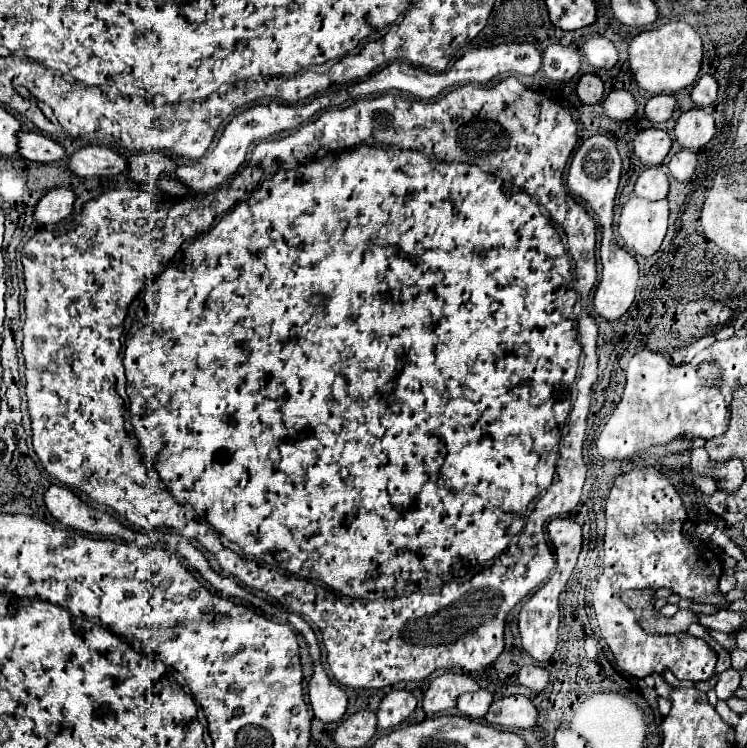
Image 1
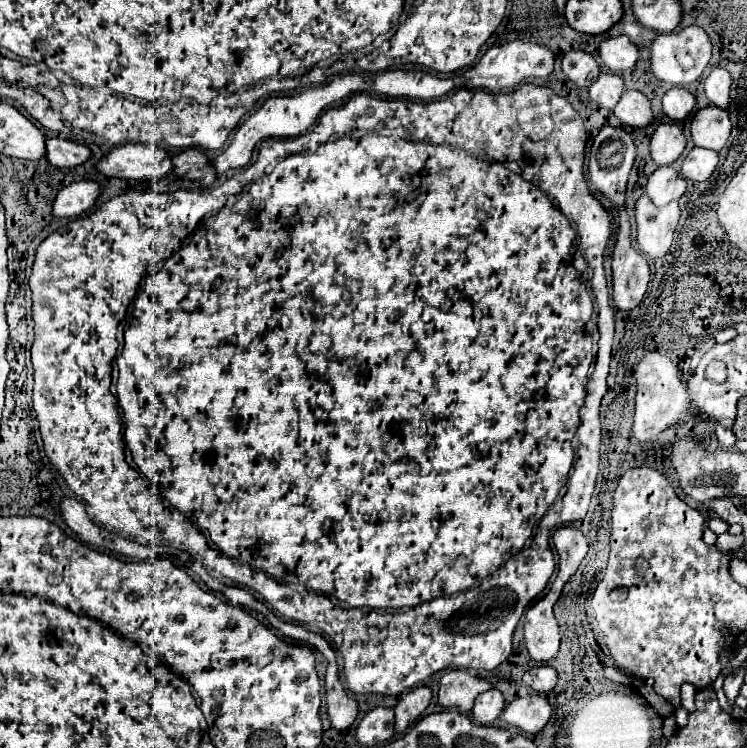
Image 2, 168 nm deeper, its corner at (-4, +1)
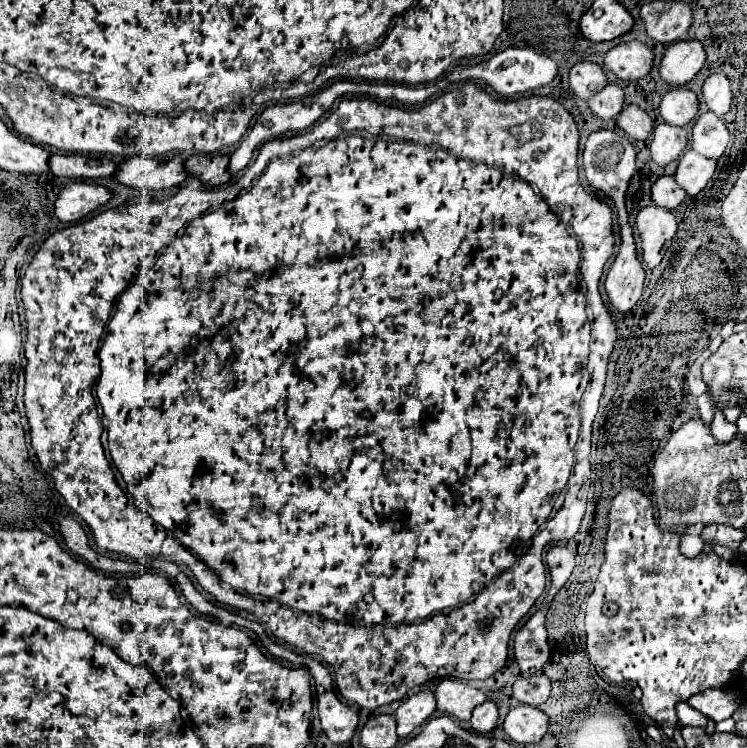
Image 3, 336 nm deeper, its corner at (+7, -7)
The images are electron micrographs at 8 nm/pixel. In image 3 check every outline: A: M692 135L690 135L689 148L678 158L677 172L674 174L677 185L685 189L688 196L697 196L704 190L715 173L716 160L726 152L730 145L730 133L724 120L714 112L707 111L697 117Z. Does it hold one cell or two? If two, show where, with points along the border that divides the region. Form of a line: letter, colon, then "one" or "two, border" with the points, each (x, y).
A: two, border (689, 148), (702, 154), (715, 160)

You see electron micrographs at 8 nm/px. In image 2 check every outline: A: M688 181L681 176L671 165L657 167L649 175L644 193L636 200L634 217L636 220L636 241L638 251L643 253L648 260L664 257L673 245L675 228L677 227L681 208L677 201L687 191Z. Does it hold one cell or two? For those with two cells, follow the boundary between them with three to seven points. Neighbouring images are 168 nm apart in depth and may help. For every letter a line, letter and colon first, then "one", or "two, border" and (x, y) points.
A: two, border (645, 192), (655, 205), (662, 206), (669, 201), (671, 202)

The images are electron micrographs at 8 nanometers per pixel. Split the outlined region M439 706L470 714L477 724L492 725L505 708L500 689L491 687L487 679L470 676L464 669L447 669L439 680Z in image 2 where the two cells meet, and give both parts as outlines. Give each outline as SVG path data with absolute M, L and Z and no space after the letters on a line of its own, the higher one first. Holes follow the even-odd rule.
M447 669L439 680L437 701L444 709L457 709L470 714L476 697L490 688L490 683L483 677L470 676L464 669Z
M491 687L476 697L470 717L477 724L492 725L499 718L505 705L504 695L500 689Z

